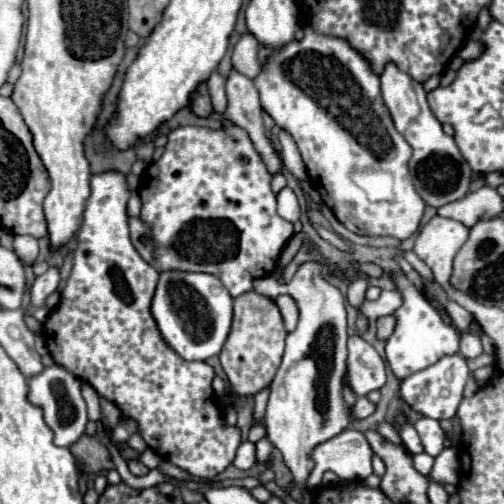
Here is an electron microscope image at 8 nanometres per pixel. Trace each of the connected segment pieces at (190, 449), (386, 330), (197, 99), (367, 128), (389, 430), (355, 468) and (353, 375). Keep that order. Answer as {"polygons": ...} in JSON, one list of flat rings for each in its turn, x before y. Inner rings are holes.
{"polygons":[[[120,172,96,174,90,180,90,190,84,220,78,230,72,272,66,280,64,292,60,294,58,306,44,322,46,334,42,336,46,346,56,364,72,372,76,378,86,380,102,398,114,402,124,418,134,418,138,424,138,434,160,458,176,464,196,478,212,480,234,462,236,448,242,442,240,428,224,422,214,400,214,368,206,362,184,360,180,354,172,352,164,340,160,340,160,330,156,328,156,320,152,320,150,312,160,272,142,260,130,242,126,214,130,192,126,186,126,176]],[[380,316,380,318,376,320,378,338,380,338,380,340,386,340,386,338,394,332,394,326,396,326,396,318,394,318,394,316]],[[200,84,200,86,198,86,198,92,194,94,190,106,192,106,192,110,194,110,198,116,208,116,210,112,214,112,214,110,212,110,212,104,210,104,210,96,208,96,206,84]],[[304,26,304,38,300,42,292,40,282,48,260,46,258,60,260,74,252,82,260,92,260,104,274,122,288,130,296,140,310,182,334,216,356,234,396,236,400,240,412,236,420,226,426,204,414,190,408,172,412,148,404,136,396,132,392,116,382,100,380,78,370,70,370,64,354,48,350,48,346,40,322,36,310,26],[370,172,384,172,390,176,370,176]],[[378,424,378,428,376,428,388,442,392,442,392,444,396,444,396,446,400,446,402,444,402,440,400,440,400,436,398,436,398,432,390,426,390,424]],[[344,430,312,450,314,470,308,488,316,490,324,472,334,472,340,480,360,482,372,474,372,448,358,430]],[[360,336,348,338,348,364,344,384,352,388,356,396,366,396,372,390,380,390,386,384,386,366,380,354]]]}

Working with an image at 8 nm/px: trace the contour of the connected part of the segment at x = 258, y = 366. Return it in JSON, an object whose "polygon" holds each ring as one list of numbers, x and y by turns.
{"polygon":[[252,290,234,300,232,332,220,352,220,362,228,376,228,382,232,384,230,392,234,396,254,396,274,380,284,354,286,336,288,332,284,330,280,310,270,298,260,296]]}

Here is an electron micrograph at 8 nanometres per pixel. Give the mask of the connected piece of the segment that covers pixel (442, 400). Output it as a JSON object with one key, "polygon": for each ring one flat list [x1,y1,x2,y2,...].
{"polygon":[[460,354,444,356,436,364,432,364,430,368,408,376,402,382,400,396,402,396,402,400,406,400,410,404,412,410,420,412,422,416,430,416,430,418,436,418,436,420,452,418,458,410,460,400,462,400,462,390,464,390,468,376,470,376,470,368,466,364,466,358,462,358]]}

